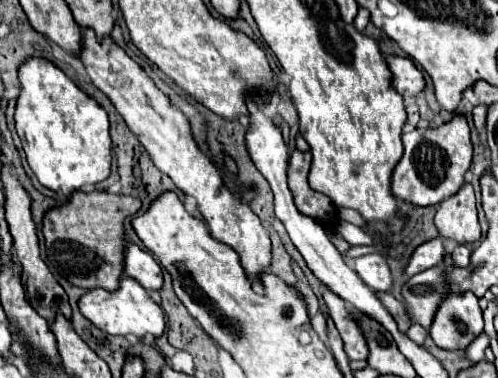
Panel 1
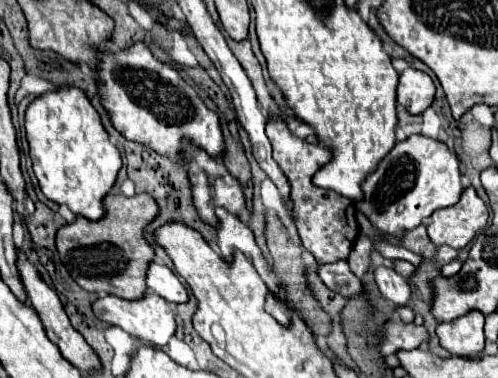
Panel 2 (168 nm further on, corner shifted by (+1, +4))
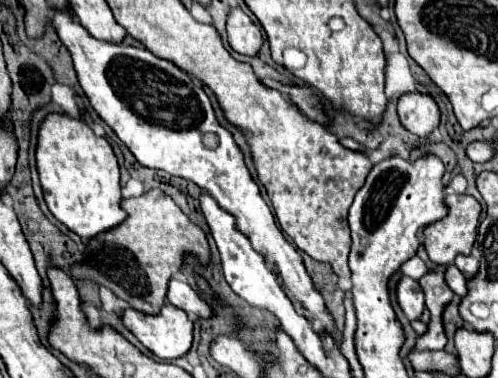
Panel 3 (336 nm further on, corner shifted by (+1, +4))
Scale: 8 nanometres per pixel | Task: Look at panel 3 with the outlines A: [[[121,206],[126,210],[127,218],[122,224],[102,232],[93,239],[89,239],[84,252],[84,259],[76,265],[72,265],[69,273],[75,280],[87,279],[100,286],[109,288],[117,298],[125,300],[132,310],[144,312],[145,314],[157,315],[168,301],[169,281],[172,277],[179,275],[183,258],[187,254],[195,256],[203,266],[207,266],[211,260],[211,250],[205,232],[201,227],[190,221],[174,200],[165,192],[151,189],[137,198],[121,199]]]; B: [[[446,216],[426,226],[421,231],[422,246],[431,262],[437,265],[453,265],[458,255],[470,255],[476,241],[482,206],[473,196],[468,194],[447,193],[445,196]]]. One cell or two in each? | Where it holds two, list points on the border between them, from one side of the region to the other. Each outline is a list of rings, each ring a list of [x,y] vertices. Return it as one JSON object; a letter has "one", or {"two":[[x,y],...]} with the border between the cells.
{"A":"one","B":"one"}

